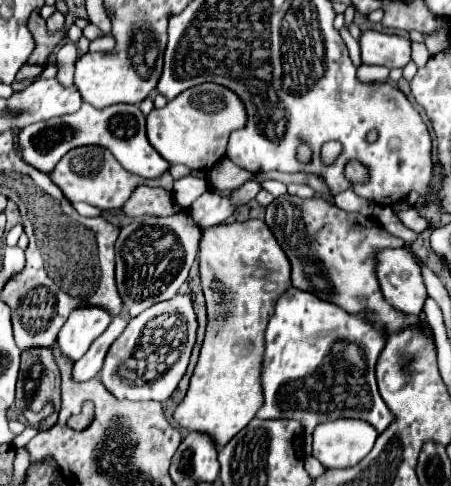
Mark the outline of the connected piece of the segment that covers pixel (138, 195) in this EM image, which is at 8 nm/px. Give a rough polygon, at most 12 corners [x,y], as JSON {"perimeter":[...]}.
{"perimeter":[[138,187],[122,207],[132,219],[168,217],[184,207],[170,191]]}

